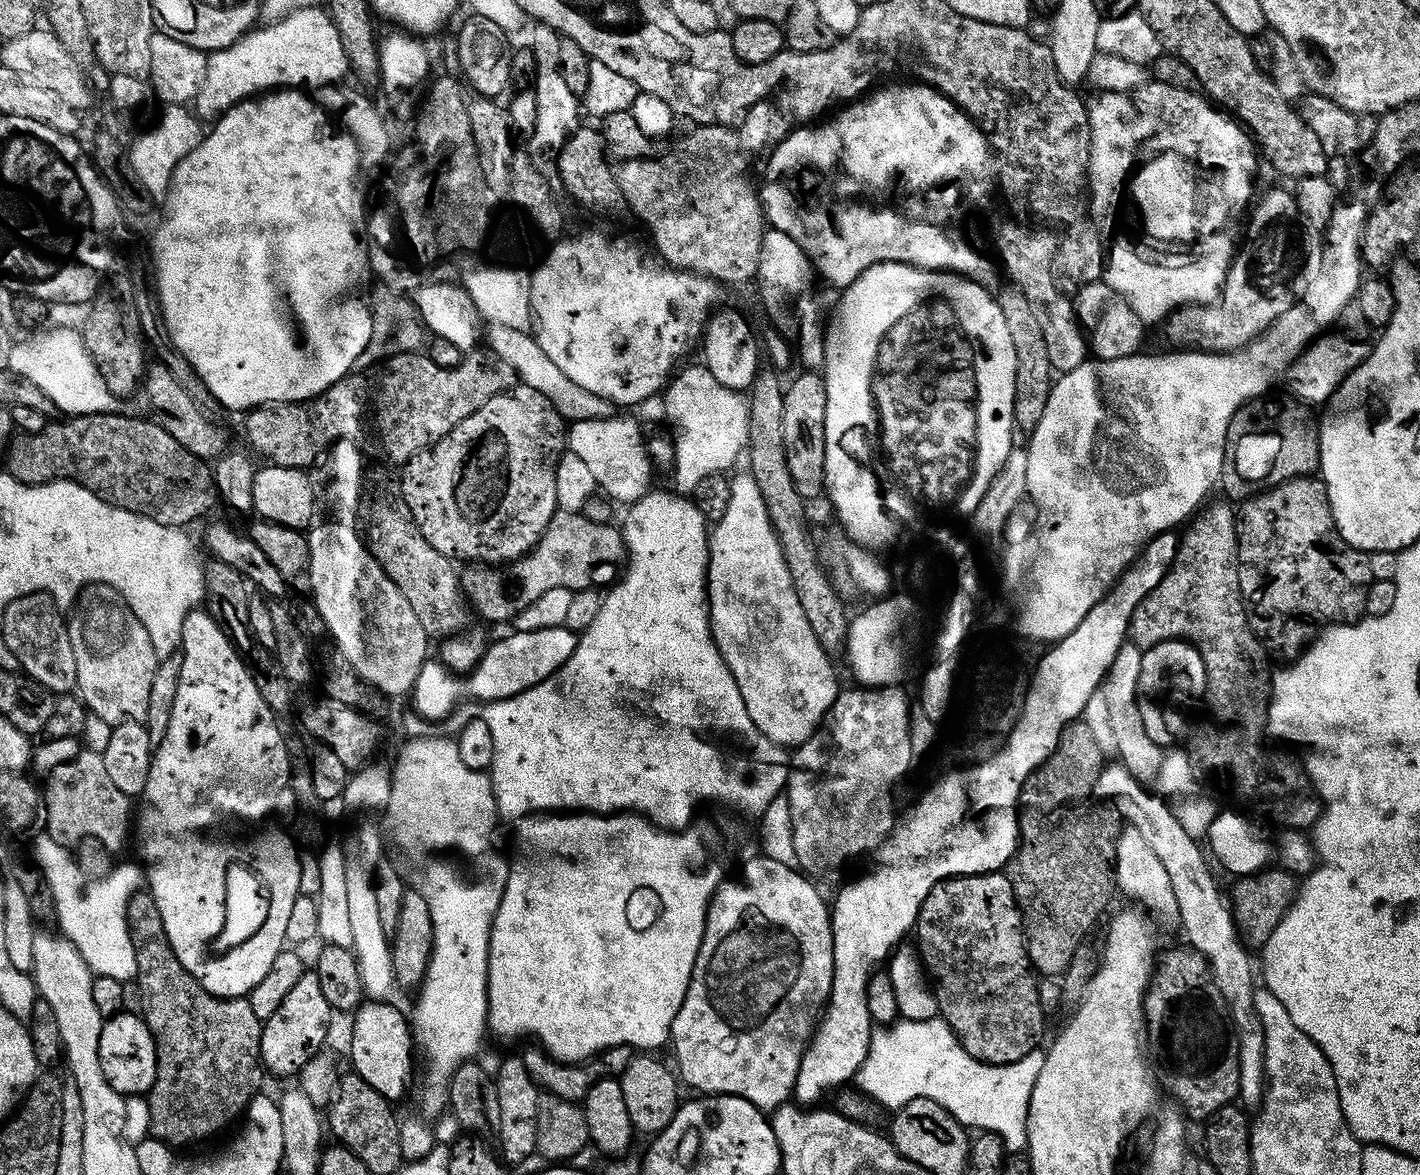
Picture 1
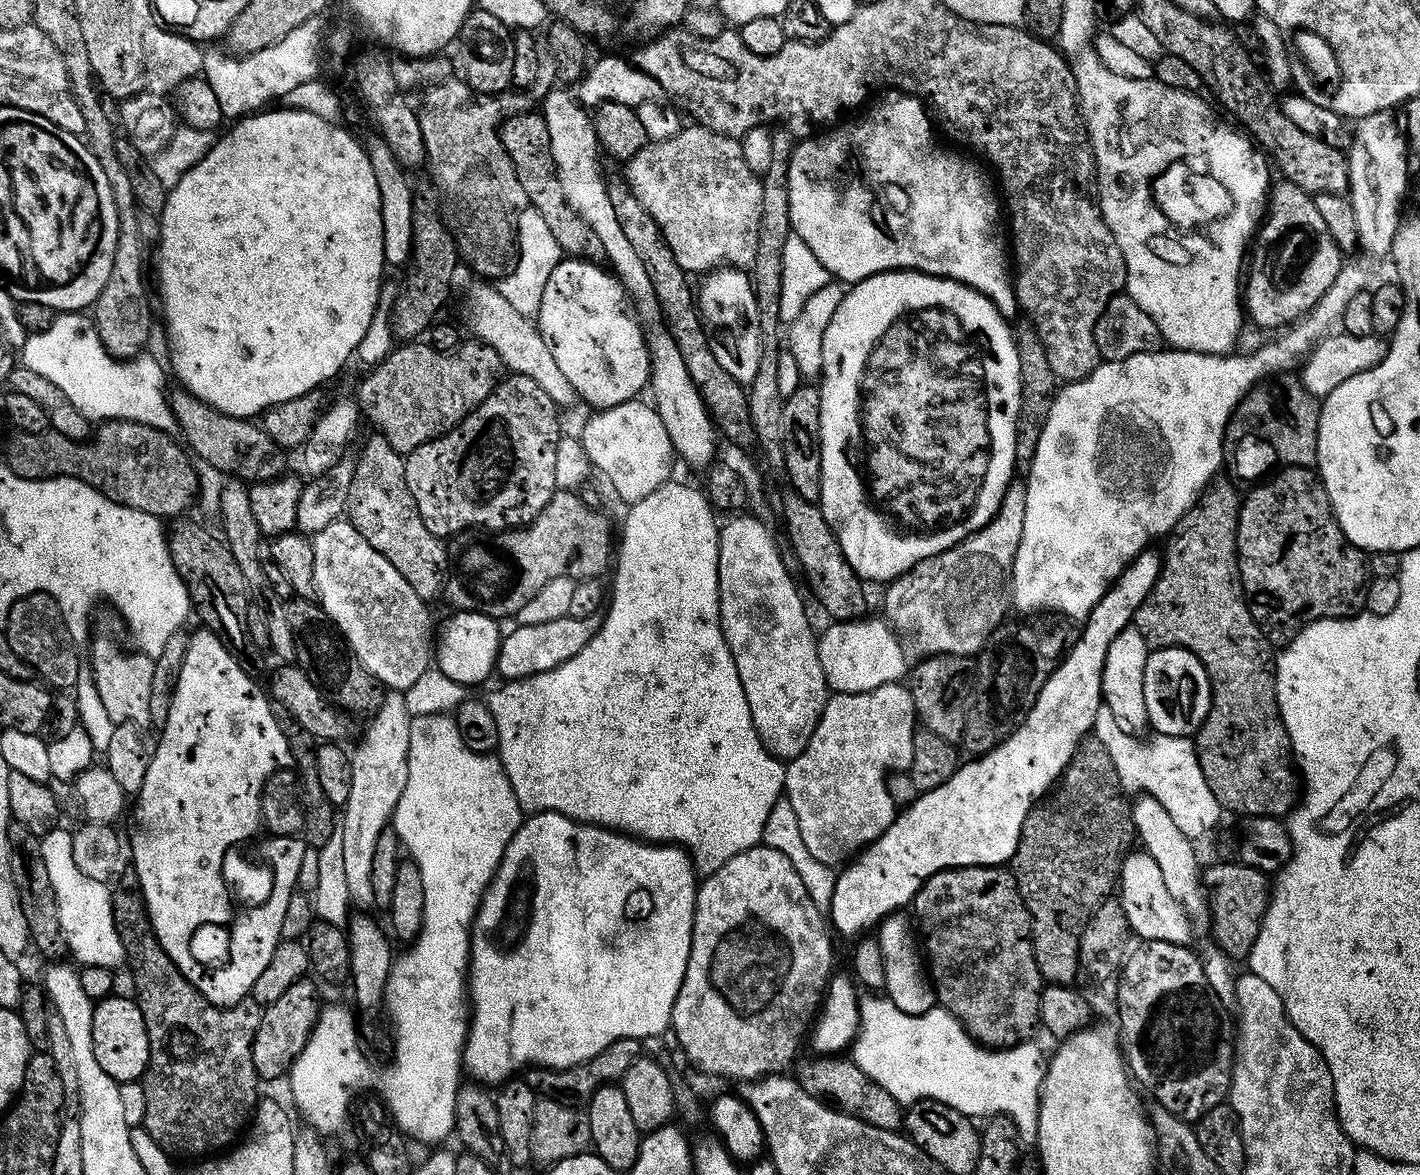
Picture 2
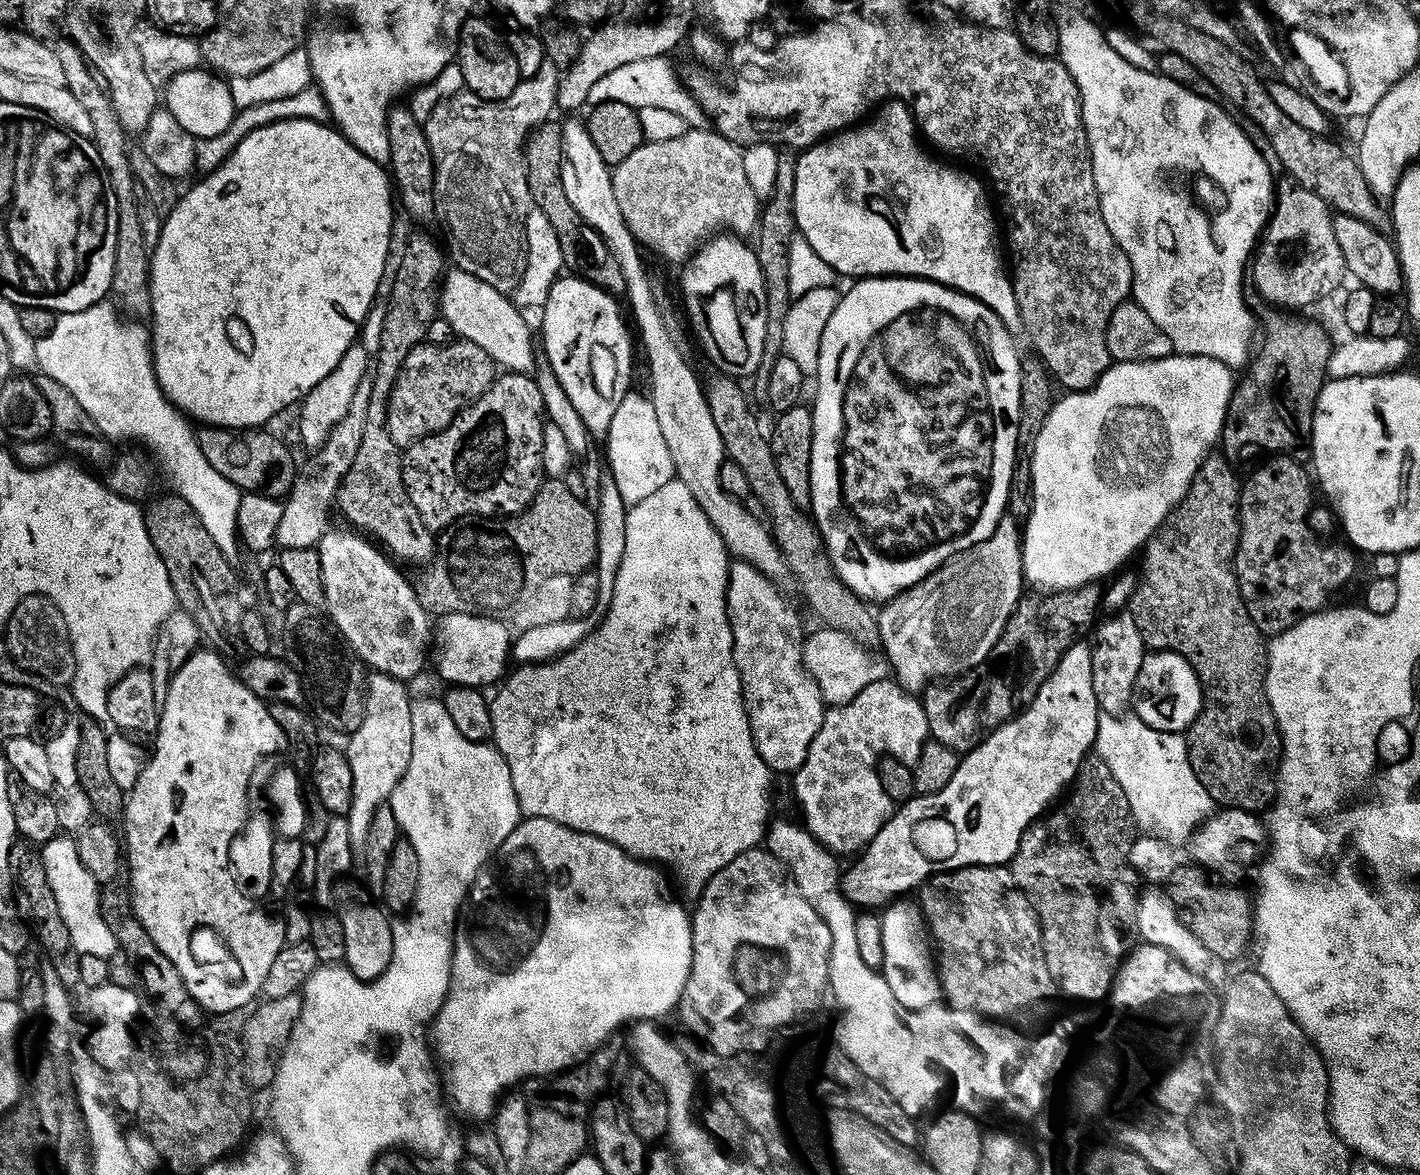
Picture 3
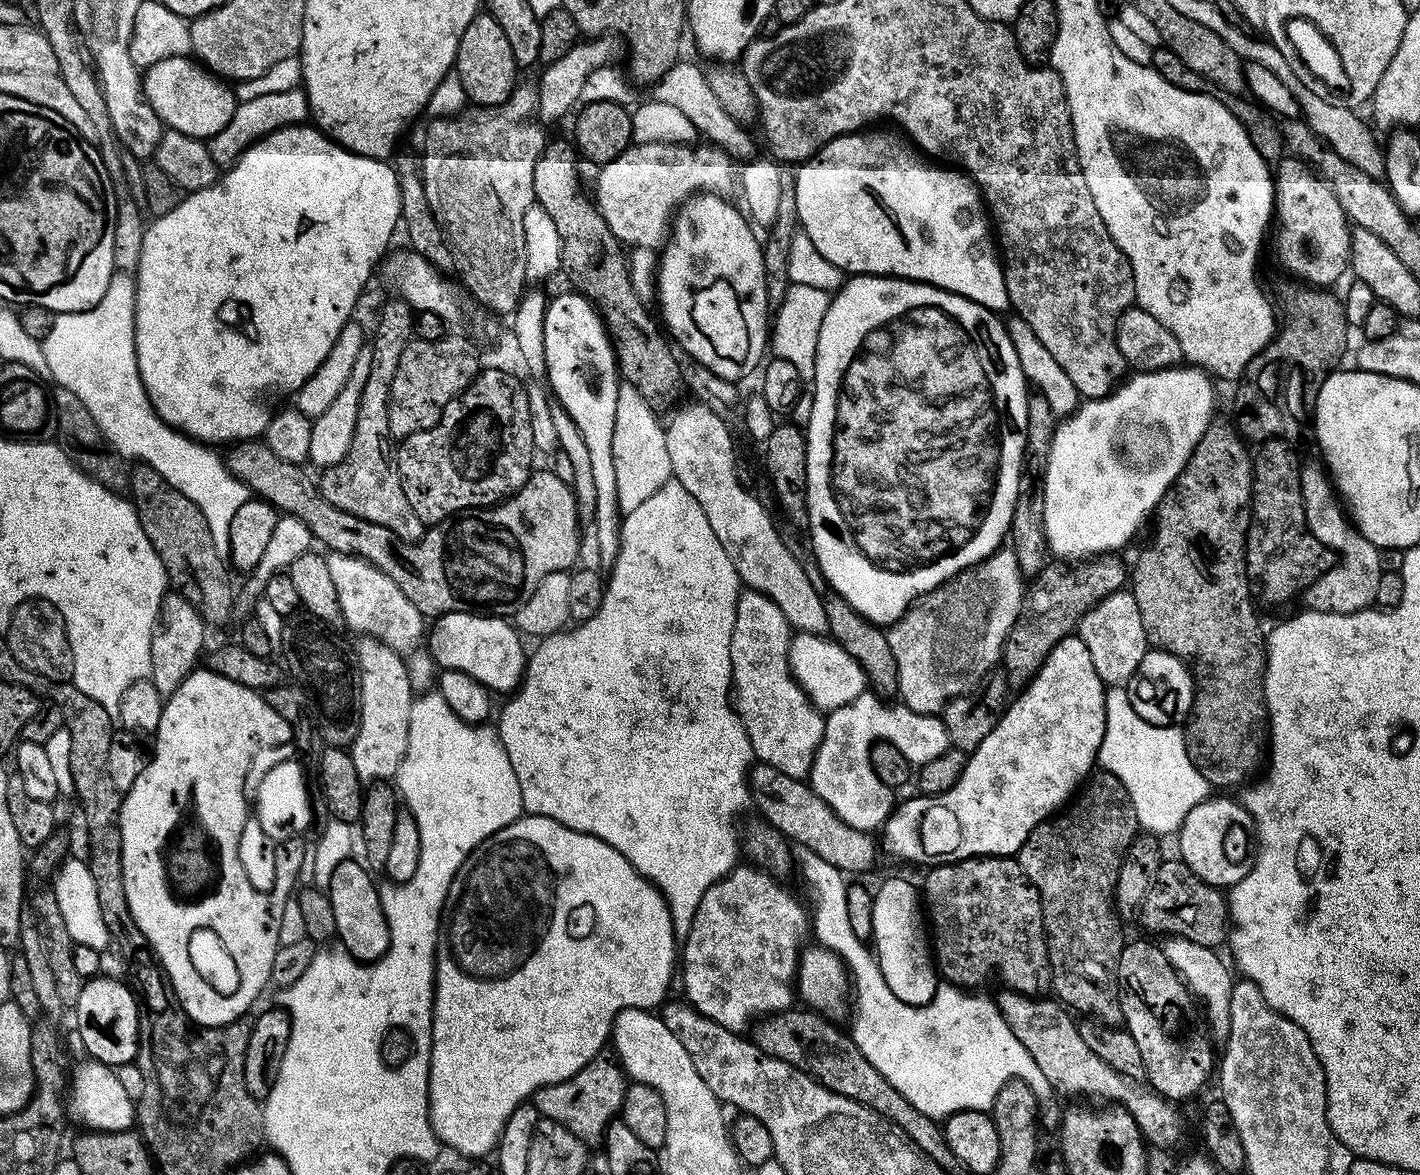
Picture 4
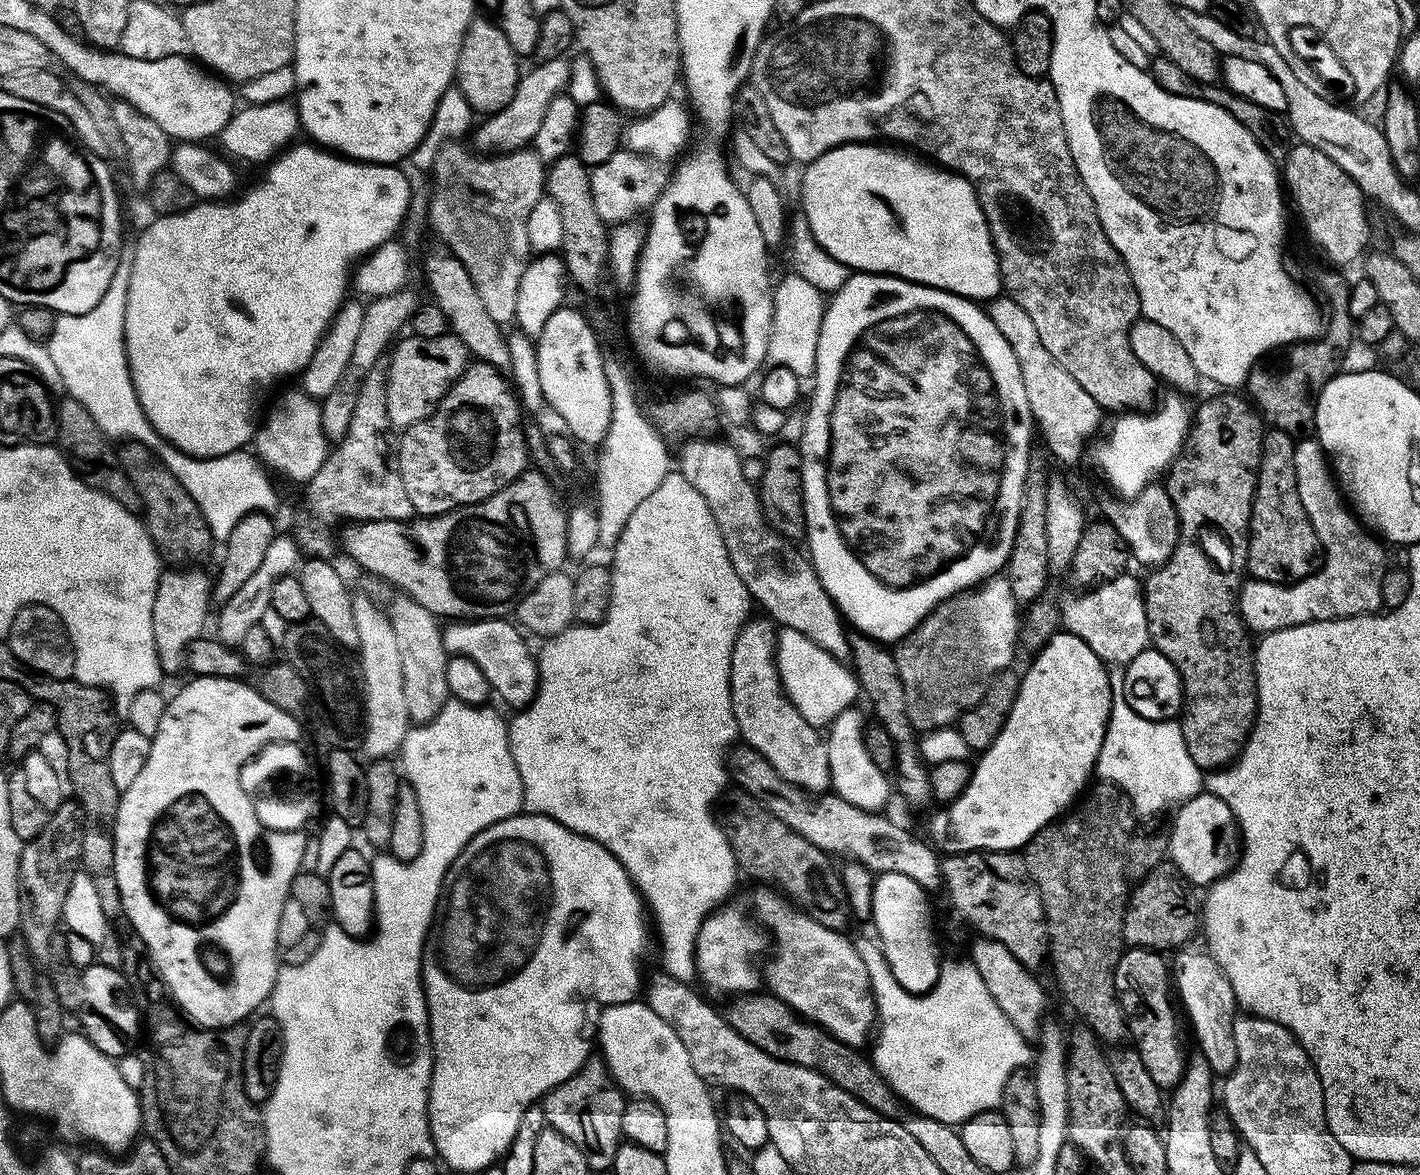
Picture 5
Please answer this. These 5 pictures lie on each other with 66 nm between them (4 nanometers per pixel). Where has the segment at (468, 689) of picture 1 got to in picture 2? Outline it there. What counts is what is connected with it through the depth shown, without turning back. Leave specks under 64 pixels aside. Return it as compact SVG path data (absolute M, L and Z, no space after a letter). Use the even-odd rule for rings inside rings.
M599 608L589 615L589 617L576 619L573 616L563 616L551 622L542 622L537 625L513 627L513 631L508 633L501 639L498 658L496 660L496 670L498 674L502 674L503 679L520 680L522 677L532 676L534 673L544 673L546 670L553 669L554 666L561 665L562 662L568 661L590 642L590 638L601 629L601 624L604 621L604 608Z

